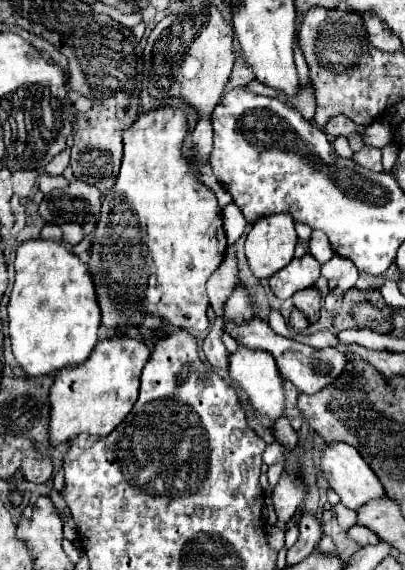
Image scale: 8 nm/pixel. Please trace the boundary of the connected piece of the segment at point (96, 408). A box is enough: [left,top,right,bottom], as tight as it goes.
[48,336,150,446]

